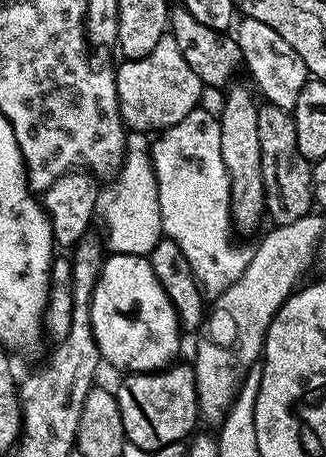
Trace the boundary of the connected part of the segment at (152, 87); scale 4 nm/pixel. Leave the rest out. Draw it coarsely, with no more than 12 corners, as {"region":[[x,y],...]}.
{"region":[[165,35],[114,81],[122,123],[158,134],[199,107],[202,79]]}

